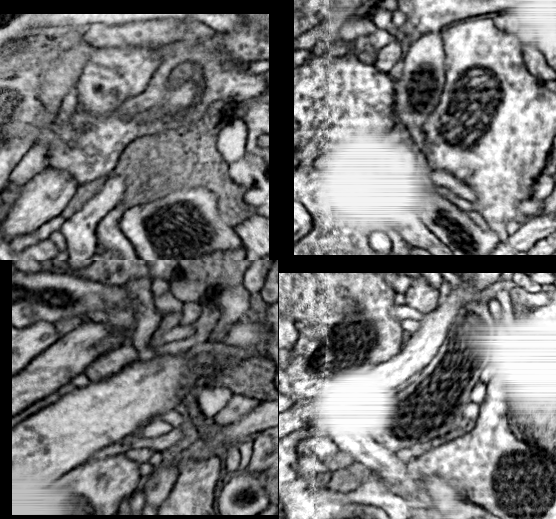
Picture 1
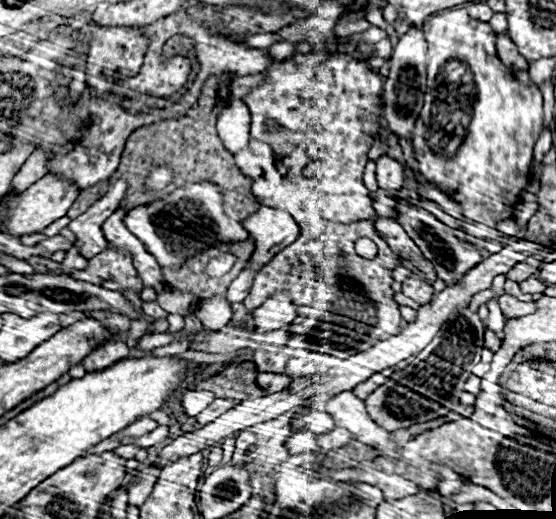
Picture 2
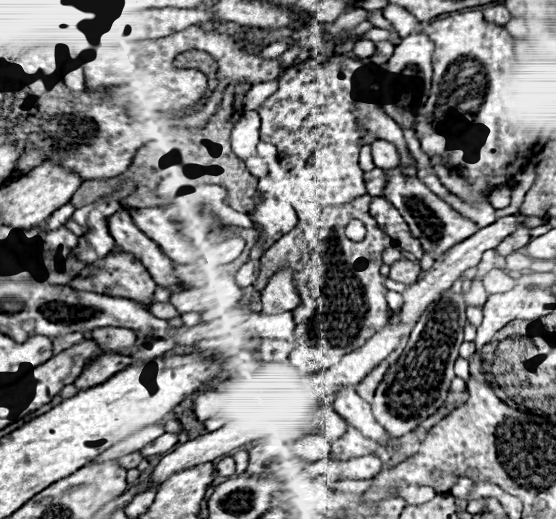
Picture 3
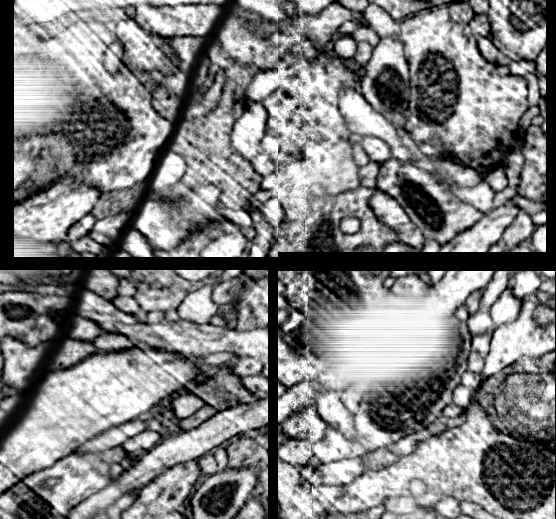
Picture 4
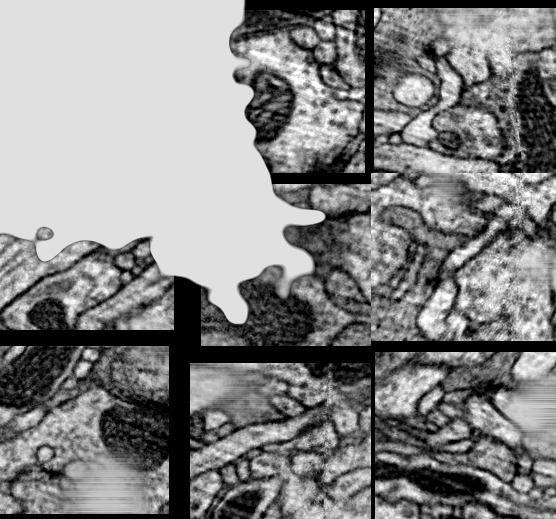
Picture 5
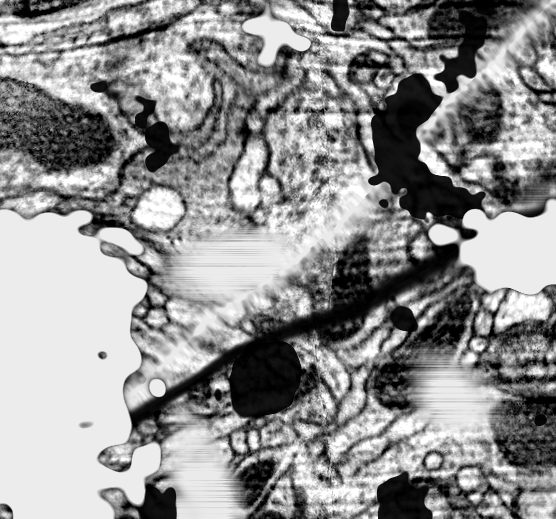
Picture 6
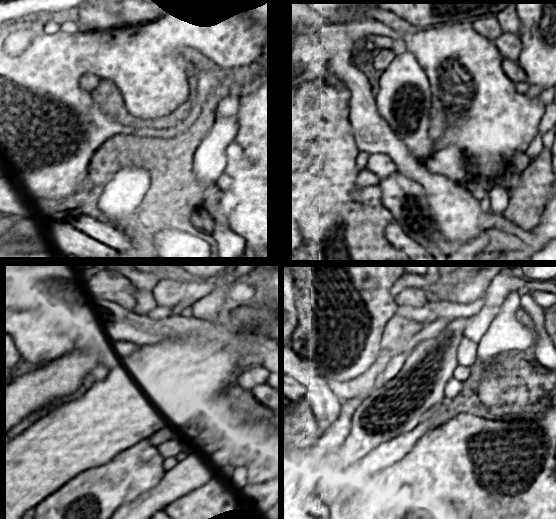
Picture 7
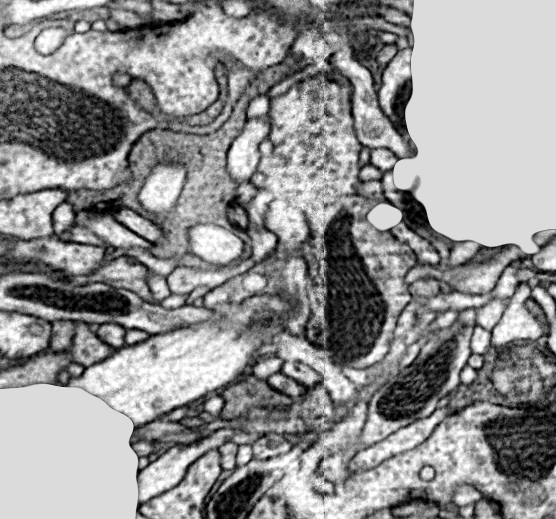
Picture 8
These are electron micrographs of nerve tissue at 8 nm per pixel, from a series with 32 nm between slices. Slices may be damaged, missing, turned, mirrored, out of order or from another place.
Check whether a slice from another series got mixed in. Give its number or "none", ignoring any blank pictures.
none

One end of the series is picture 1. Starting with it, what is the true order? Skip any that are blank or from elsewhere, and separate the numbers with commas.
1, 2, 3, 4, 5, 6, 7, 8

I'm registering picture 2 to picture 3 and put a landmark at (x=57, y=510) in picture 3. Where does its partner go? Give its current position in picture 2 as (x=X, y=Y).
(x=61, y=498)

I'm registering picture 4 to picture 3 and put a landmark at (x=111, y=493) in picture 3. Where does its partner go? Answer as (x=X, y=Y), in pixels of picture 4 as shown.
(x=91, y=489)

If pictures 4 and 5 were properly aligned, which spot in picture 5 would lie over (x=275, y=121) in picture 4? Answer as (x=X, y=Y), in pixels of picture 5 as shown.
(x=464, y=294)

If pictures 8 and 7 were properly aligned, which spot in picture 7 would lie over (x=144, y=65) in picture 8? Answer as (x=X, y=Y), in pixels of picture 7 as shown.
(x=114, y=66)

